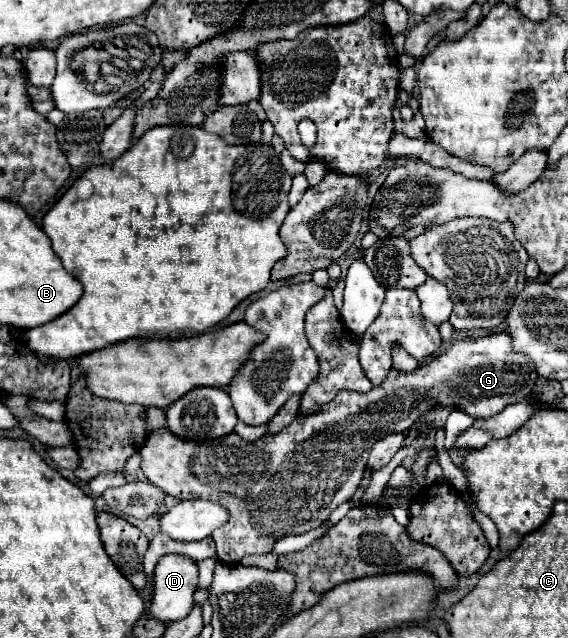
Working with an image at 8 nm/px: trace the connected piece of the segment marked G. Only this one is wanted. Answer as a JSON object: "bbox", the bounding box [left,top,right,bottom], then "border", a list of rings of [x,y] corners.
{"bbox":[140,332,538,564],"border":[[[508,332],[484,338],[464,338],[414,372],[400,372],[392,368],[388,378],[366,394],[340,390],[332,402],[320,408],[320,412],[304,416],[304,420],[296,418],[282,432],[266,434],[256,442],[248,442],[236,432],[212,440],[184,440],[168,428],[154,430],[140,448],[140,470],[154,486],[178,500],[202,498],[224,504],[230,510],[230,522],[224,528],[218,528],[212,538],[216,542],[218,558],[226,564],[238,564],[244,554],[268,554],[272,552],[276,540],[290,534],[306,534],[326,522],[332,510],[350,500],[358,490],[370,448],[384,434],[410,430],[416,420],[436,406],[452,406],[472,418],[494,416],[508,404],[528,398],[536,382],[538,372],[532,368],[532,360],[524,354],[516,354]]]}

